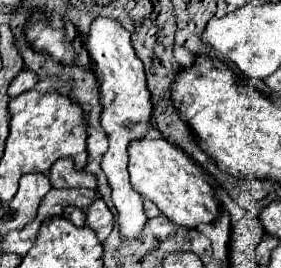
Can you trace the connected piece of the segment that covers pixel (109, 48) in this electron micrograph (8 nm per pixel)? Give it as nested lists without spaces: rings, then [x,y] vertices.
[[[99,18],[91,24],[87,48],[91,52],[91,58],[95,60],[97,68],[103,74],[101,82],[101,126],[107,132],[109,148],[101,156],[101,168],[109,178],[109,186],[113,190],[113,204],[119,214],[119,226],[121,234],[127,238],[139,236],[143,230],[147,216],[143,212],[143,196],[133,190],[129,182],[129,172],[127,172],[127,148],[133,140],[145,138],[149,132],[151,124],[151,100],[149,100],[149,90],[147,90],[147,80],[143,72],[141,60],[135,56],[135,50],[131,46],[131,34],[119,26],[119,22],[109,20],[109,18]]]

